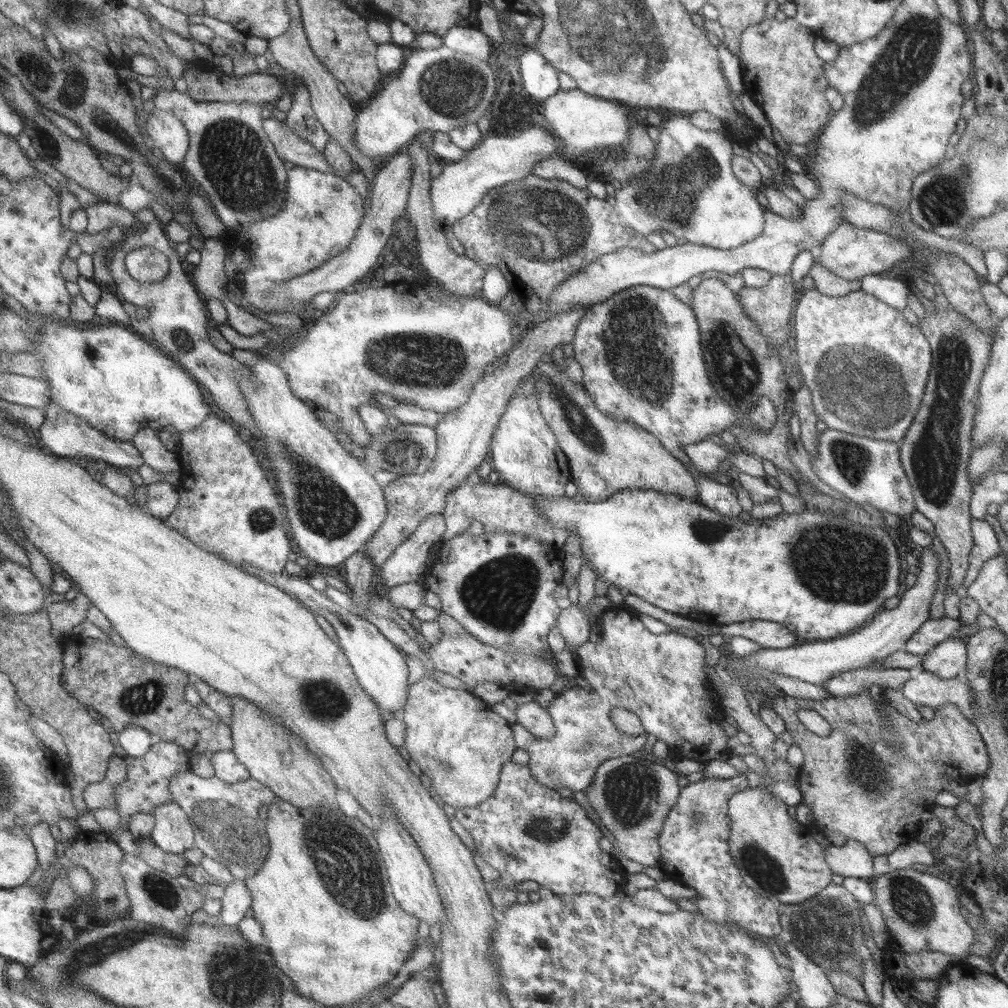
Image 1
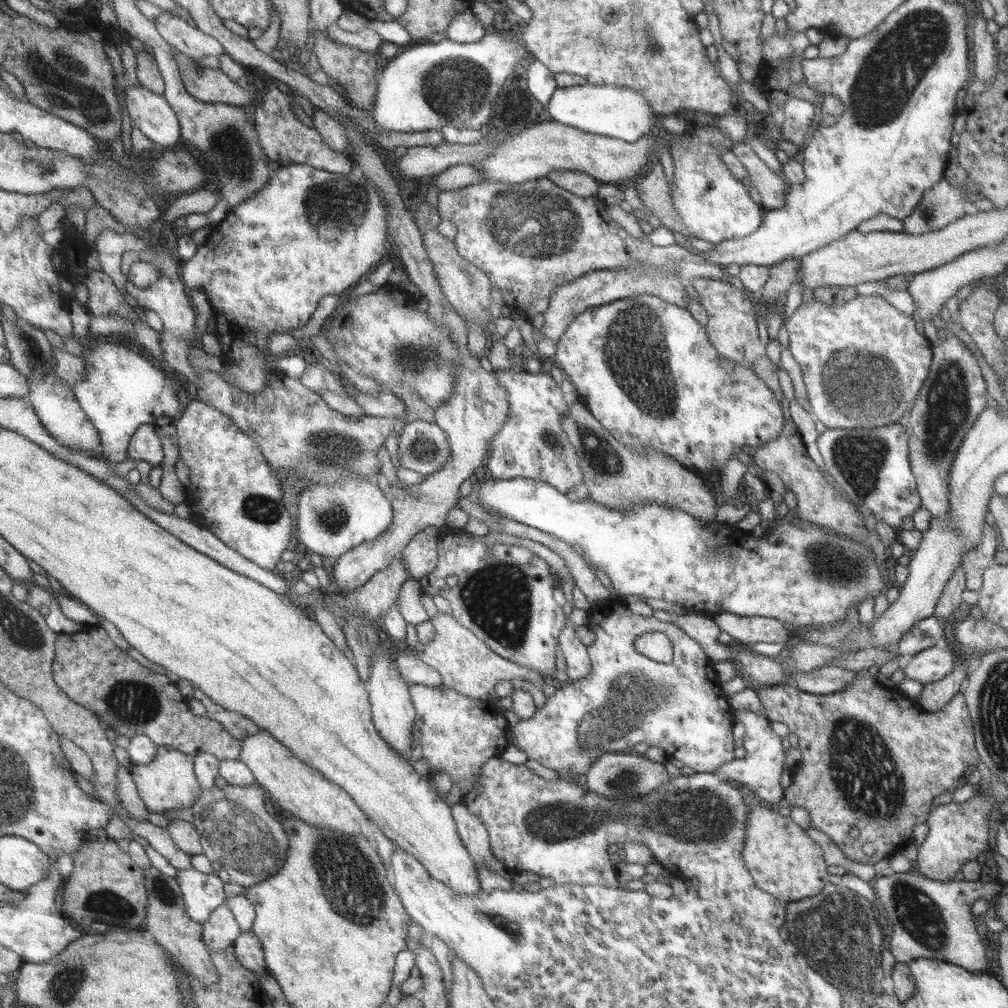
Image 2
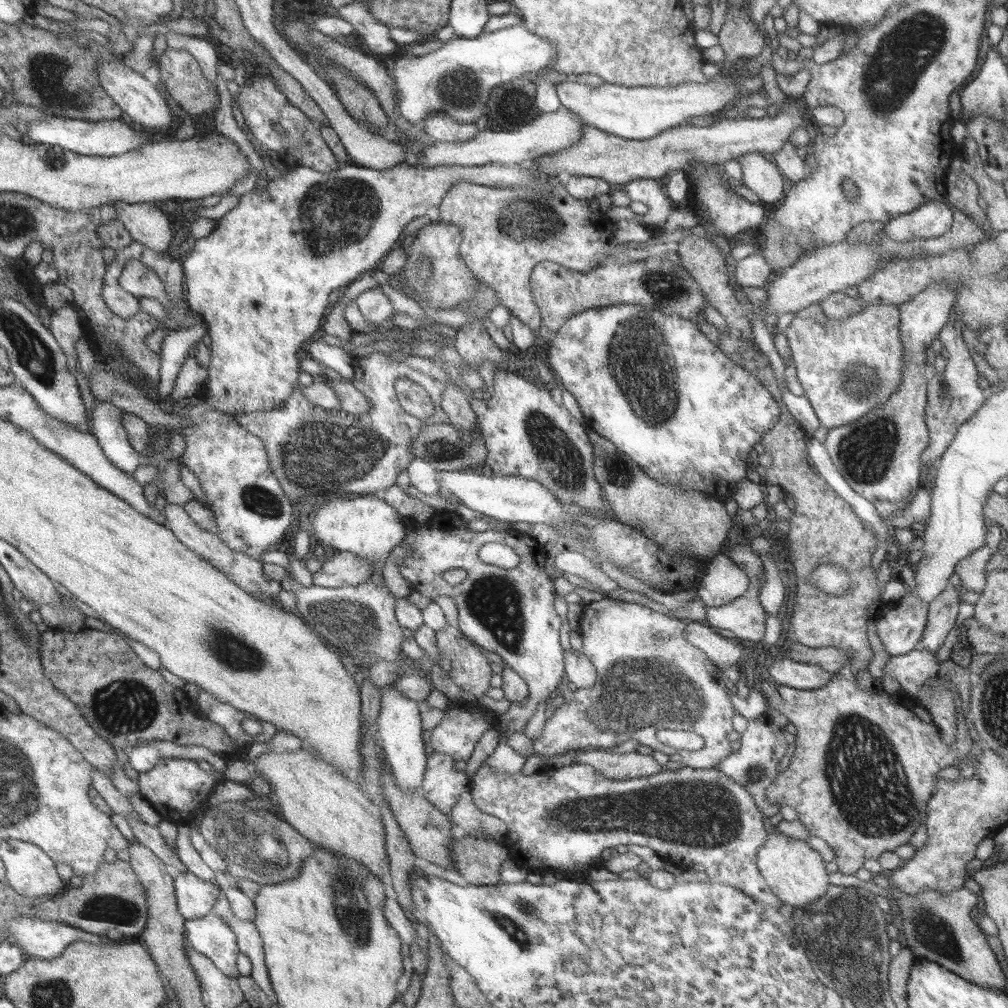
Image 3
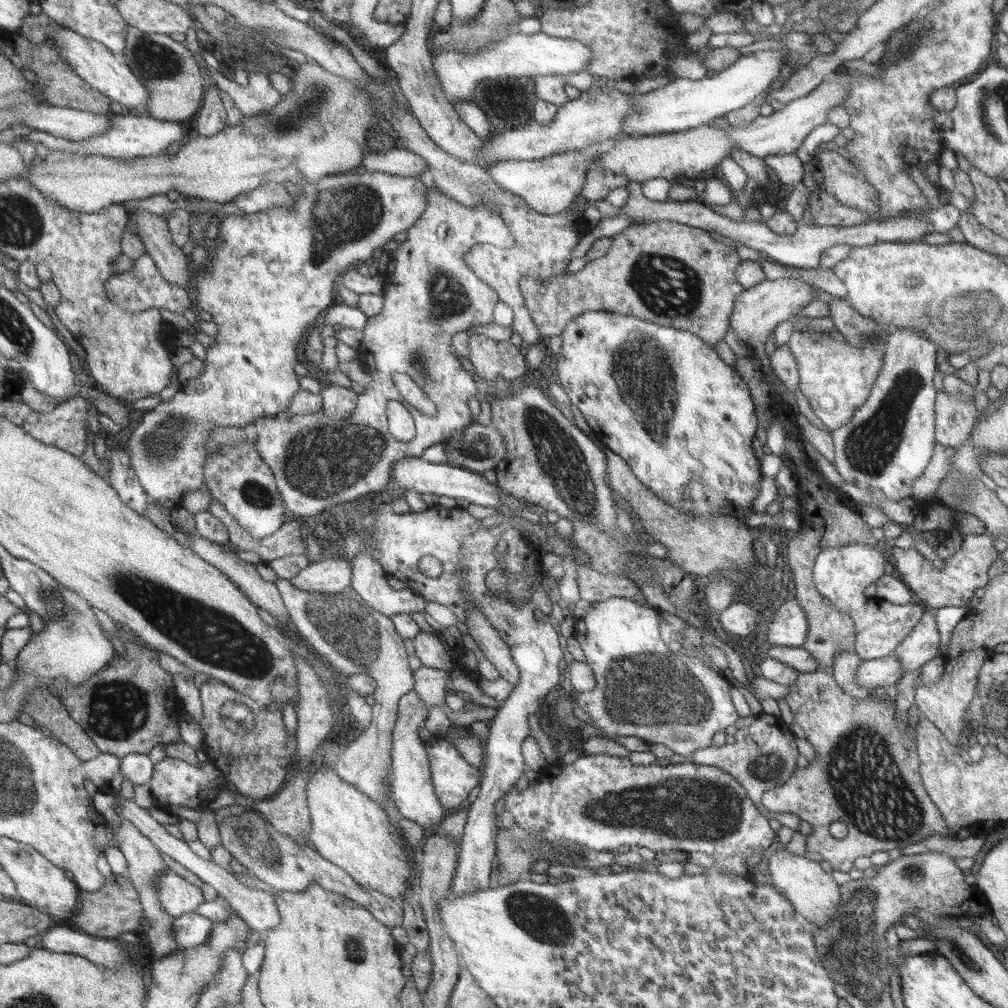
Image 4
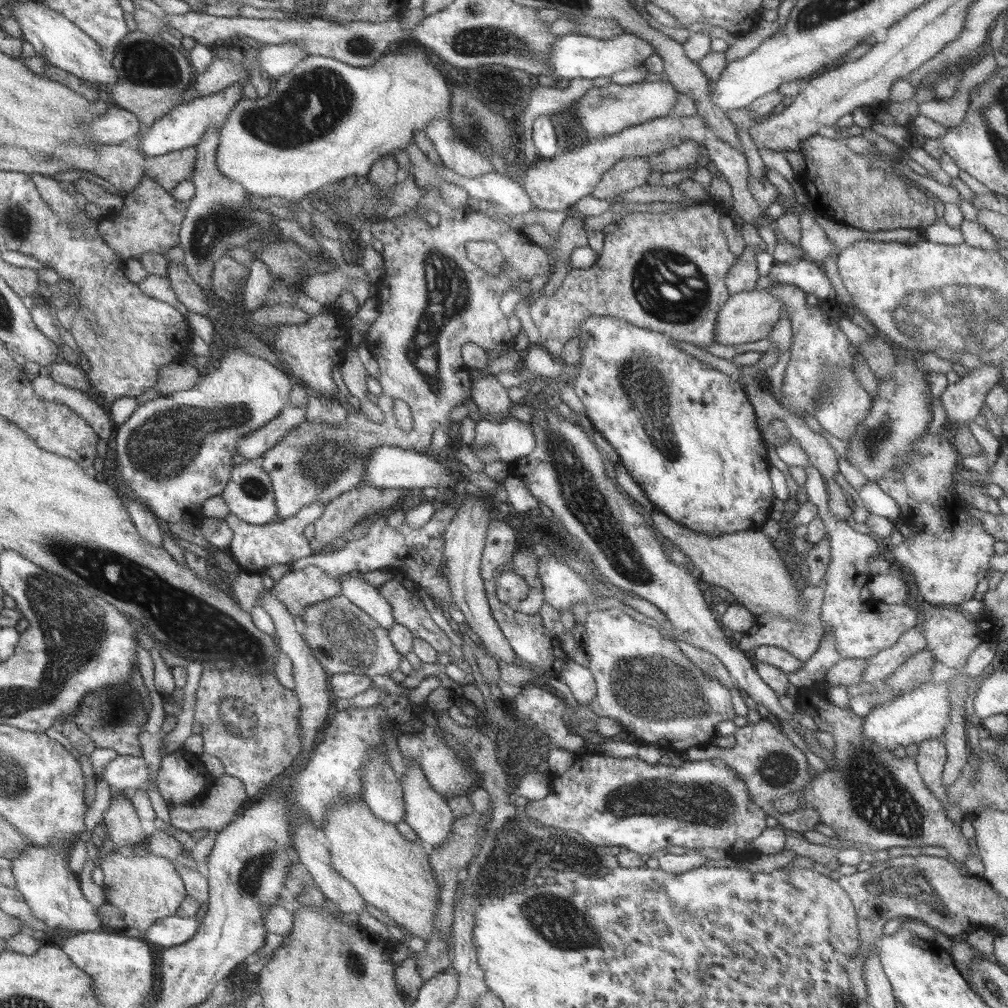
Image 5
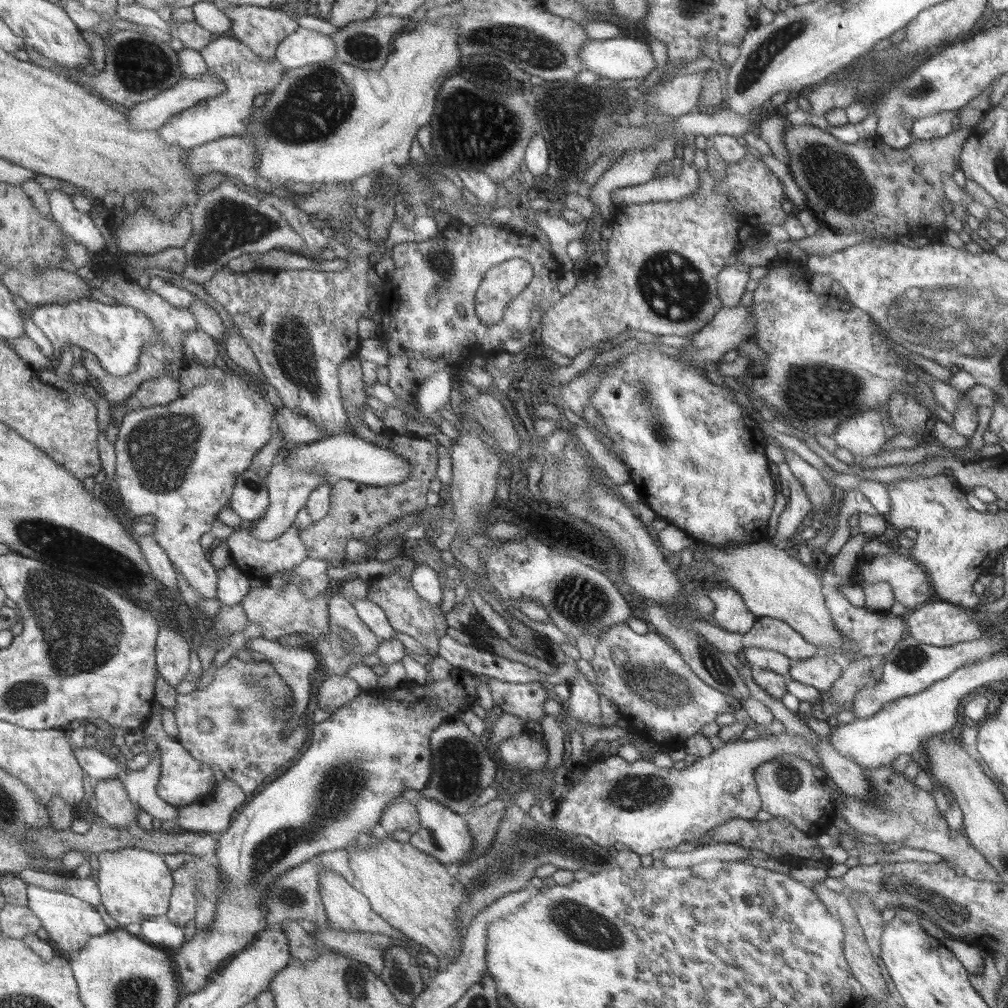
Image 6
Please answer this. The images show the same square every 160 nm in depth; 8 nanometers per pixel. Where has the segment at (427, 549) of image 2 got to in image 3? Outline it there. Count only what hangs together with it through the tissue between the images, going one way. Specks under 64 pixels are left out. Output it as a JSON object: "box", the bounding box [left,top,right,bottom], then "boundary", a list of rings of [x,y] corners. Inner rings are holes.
{"box":[383,540,413,597],"boundary":[[[404,540],[395,548],[383,568],[385,585],[396,597],[408,597],[413,592],[413,584],[410,584],[410,581],[406,580],[399,571],[400,564],[408,558],[408,550],[411,550],[411,545]]]}

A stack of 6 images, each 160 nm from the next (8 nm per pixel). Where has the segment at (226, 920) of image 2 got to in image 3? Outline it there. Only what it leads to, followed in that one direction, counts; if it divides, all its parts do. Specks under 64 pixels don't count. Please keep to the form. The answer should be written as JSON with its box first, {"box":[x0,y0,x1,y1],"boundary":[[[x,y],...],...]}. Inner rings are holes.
{"box":[185,913,238,978],"boundary":[[[208,913],[196,920],[186,920],[185,940],[194,950],[207,956],[226,976],[238,978],[236,935],[221,916]]]}

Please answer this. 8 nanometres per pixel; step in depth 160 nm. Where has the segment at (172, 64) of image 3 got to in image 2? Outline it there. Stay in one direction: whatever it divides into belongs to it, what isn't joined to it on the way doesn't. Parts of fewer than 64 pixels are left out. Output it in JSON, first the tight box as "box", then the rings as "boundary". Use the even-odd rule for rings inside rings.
{"box":[175,54,258,107],"boundary":[[[182,54],[176,55],[175,61],[179,65],[184,86],[202,102],[251,107],[258,100],[258,92],[252,83],[240,85],[222,69],[202,67],[194,59]]]}

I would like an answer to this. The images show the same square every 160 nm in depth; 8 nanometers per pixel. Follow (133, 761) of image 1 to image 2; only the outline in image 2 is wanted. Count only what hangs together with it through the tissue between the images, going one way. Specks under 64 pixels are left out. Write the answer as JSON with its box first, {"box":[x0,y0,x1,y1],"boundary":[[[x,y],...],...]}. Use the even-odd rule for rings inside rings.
{"box":[130,746,203,815],"boundary":[[[160,746],[155,760],[150,764],[133,764],[130,772],[149,812],[163,815],[168,810],[178,810],[178,808],[190,811],[199,792],[203,791],[194,770],[193,757],[170,746]]]}

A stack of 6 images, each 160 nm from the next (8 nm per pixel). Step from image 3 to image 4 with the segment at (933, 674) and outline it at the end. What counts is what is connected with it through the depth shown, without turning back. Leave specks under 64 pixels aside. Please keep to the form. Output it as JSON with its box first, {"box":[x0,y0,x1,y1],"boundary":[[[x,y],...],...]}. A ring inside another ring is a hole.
{"box":[856,654,902,690],"boundary":[[[892,654],[886,658],[861,661],[856,670],[856,682],[858,686],[871,690],[898,683],[902,674],[902,663]]]}

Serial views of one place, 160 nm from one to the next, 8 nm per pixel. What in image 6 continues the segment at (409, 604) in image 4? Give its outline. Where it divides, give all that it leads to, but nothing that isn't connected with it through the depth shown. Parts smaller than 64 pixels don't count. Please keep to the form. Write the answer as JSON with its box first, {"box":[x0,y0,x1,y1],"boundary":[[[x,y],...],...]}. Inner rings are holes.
{"box":[353,597,395,642],"boundary":[[[363,597],[354,599],[353,608],[360,620],[383,642],[395,636],[395,627],[387,618],[387,613],[378,603]]]}

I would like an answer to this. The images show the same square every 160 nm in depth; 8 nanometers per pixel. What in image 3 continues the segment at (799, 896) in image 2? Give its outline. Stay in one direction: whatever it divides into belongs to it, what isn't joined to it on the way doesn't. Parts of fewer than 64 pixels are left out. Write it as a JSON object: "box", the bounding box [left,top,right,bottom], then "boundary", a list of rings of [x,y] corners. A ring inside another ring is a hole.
{"box":[756,827,830,909],"boundary":[[[777,827],[769,829],[767,841],[758,849],[756,856],[756,866],[762,872],[772,893],[782,903],[792,905],[796,909],[812,905],[826,895],[830,886],[826,864],[822,855],[812,850],[810,843],[790,838],[777,830]]]}

